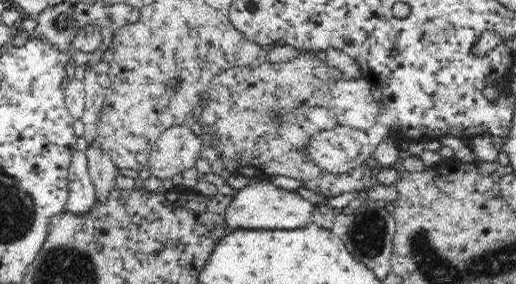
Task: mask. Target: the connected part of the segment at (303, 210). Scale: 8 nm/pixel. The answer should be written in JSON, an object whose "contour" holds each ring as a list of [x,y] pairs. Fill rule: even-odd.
{"contour":[[[266,178],[249,186],[245,186],[241,191],[234,194],[231,204],[227,206],[226,220],[231,230],[233,228],[245,228],[246,230],[293,230],[308,226],[313,222],[314,208],[315,206],[305,200],[296,190],[279,188],[271,179]]]}

